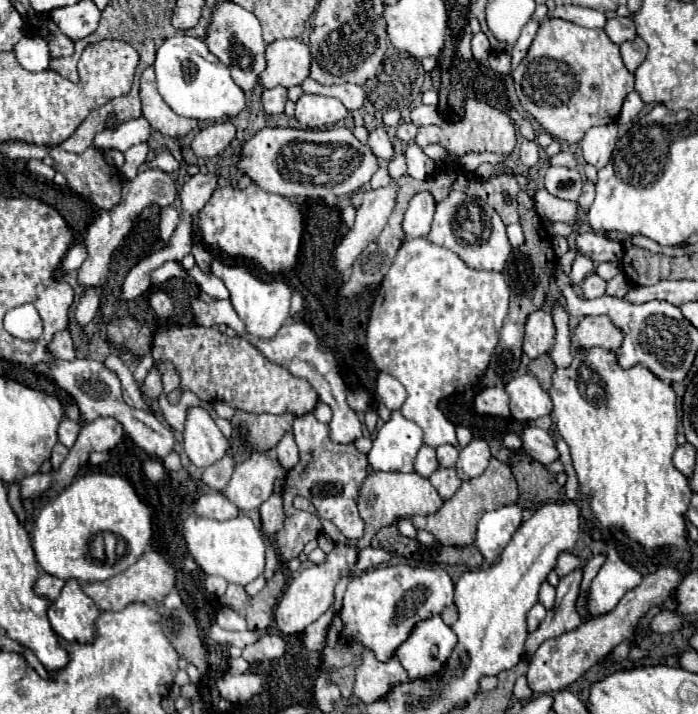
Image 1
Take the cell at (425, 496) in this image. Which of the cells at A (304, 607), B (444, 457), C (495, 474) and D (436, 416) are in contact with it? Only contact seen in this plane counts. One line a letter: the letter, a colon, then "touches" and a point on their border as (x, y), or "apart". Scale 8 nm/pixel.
A: touches (347, 545)
B: apart
C: touches (428, 514)
D: apart

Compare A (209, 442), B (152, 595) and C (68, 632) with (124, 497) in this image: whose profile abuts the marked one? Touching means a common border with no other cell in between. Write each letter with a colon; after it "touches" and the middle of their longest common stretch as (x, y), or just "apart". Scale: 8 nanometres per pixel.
A: apart
B: touches (120, 571)
C: touches (75, 579)

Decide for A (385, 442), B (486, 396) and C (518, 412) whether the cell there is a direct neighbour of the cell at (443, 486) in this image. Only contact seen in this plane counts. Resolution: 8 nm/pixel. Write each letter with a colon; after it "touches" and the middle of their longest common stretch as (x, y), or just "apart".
A: apart
B: apart
C: apart

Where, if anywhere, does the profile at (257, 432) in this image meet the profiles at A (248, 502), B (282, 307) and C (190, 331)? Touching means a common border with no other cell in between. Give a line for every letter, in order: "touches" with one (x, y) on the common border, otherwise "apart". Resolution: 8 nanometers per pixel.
A: touches (252, 453)
B: apart
C: touches (266, 412)

